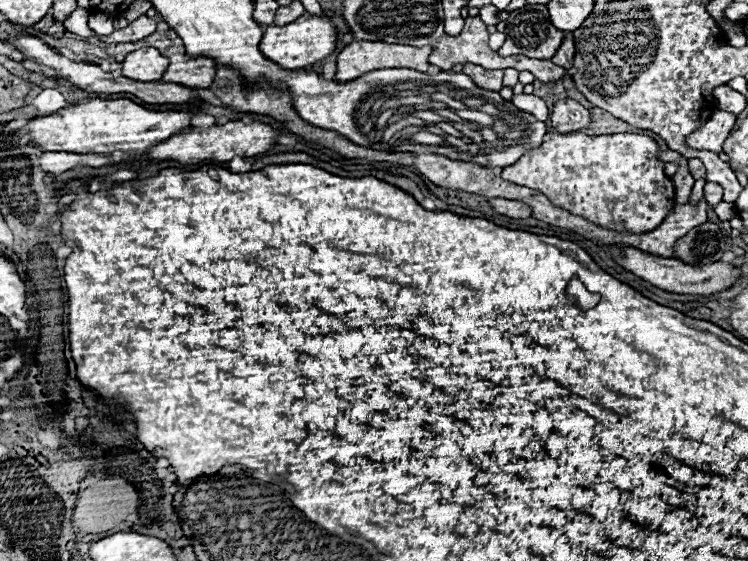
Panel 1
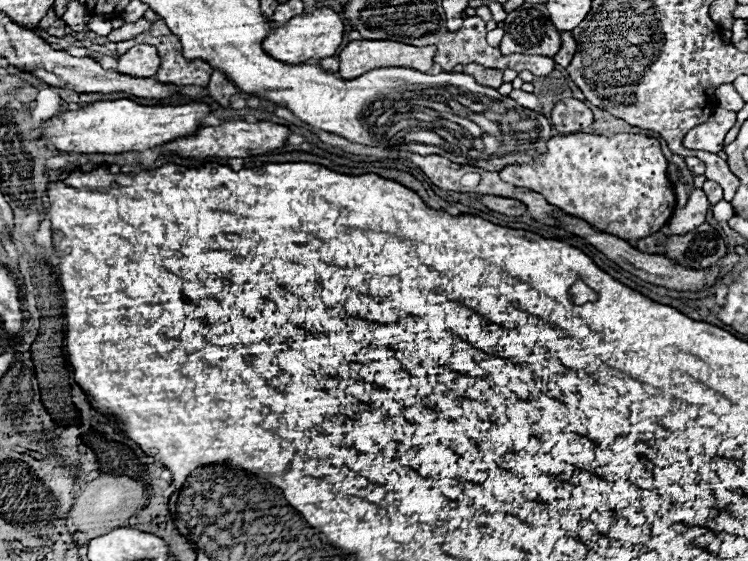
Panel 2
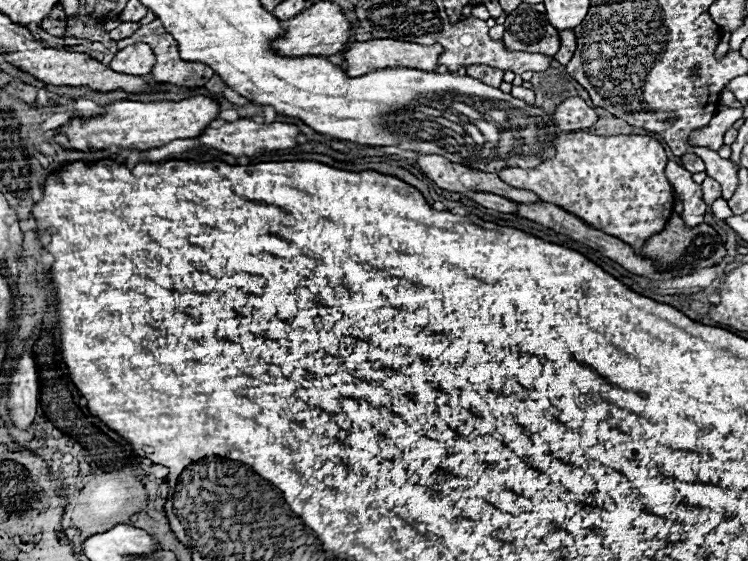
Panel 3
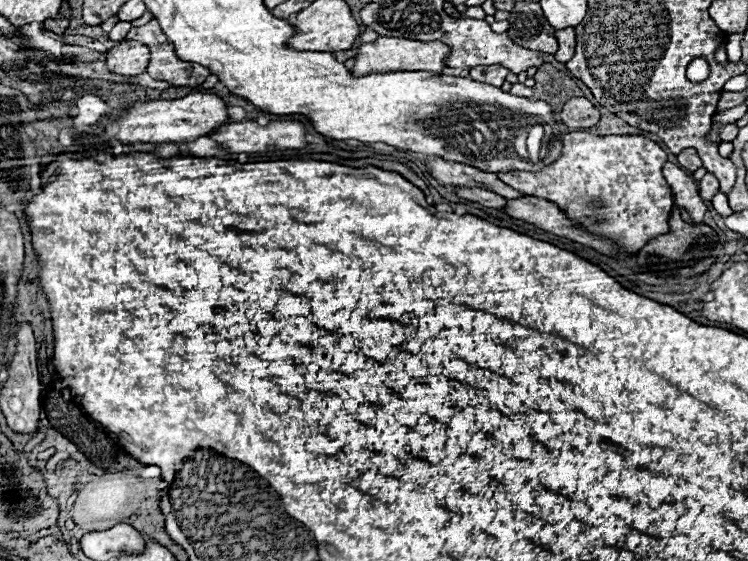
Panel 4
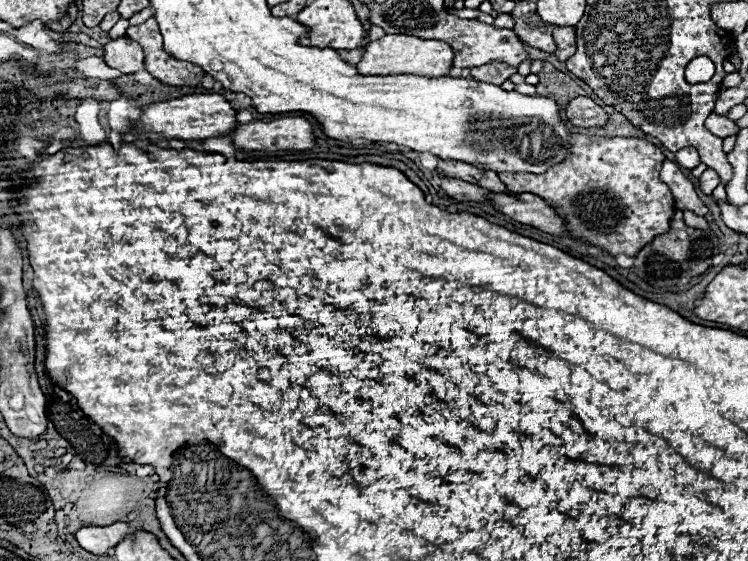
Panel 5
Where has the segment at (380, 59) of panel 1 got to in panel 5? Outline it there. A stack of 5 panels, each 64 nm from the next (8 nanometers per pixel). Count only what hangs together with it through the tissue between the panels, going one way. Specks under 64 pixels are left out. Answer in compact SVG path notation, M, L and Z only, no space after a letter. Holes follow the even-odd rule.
M386 34L384 38L372 40L364 48L362 60L356 64L362 74L420 74L430 78L448 76L452 70L454 52L442 40L424 40L406 34Z

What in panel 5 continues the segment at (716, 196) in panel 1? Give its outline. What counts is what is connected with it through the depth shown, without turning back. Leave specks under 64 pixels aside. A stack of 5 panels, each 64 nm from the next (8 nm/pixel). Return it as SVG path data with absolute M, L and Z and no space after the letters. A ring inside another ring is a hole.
M708 168L700 178L700 188L702 188L702 192L704 194L712 194L712 190L718 186L718 182L720 182L720 176L712 170L712 168Z

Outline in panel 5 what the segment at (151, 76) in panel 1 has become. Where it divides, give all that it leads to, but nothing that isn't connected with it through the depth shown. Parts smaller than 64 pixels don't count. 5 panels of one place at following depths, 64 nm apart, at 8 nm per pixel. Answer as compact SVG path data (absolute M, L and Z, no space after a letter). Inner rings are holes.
M120 36L104 44L104 60L110 68L120 70L122 74L132 74L144 68L144 52L138 42L128 36Z

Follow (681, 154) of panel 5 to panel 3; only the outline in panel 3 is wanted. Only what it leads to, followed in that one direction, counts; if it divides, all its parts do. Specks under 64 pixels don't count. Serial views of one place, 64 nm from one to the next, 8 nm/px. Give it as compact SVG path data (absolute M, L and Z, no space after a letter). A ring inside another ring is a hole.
M692 152L686 154L686 156L680 156L680 162L682 162L682 166L684 166L688 172L692 172L692 174L696 174L696 172L704 172L704 164L702 164L702 160L698 160L698 156L694 156Z

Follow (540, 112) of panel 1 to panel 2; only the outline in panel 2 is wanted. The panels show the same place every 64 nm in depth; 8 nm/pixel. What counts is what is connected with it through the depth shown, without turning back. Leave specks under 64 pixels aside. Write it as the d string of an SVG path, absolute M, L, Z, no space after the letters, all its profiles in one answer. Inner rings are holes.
M512 90L510 92L510 98L514 98L518 104L522 104L524 108L530 108L530 110L536 110L540 112L540 104L538 104L538 98L532 92L524 92L524 90Z

